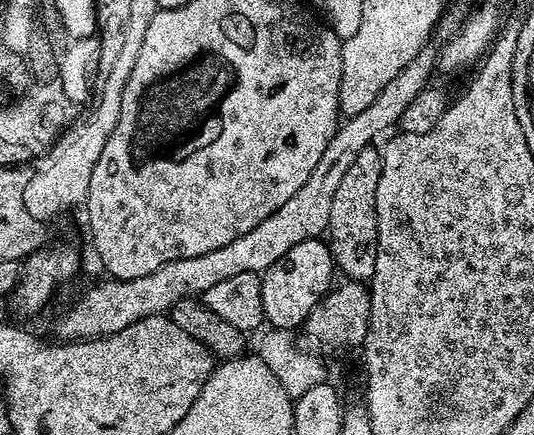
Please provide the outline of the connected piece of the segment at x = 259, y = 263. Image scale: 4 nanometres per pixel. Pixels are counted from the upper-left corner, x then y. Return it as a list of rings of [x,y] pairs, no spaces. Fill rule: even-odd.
[[[425,46],[409,62],[409,66],[405,66],[405,70],[401,70],[401,74],[397,74],[397,78],[390,80],[385,90],[381,90],[381,94],[377,94],[377,98],[366,110],[361,110],[361,114],[356,116],[348,116],[340,123],[333,138],[329,138],[329,146],[325,146],[325,151],[321,154],[321,159],[317,161],[313,174],[309,174],[309,178],[305,181],[305,186],[301,186],[301,190],[297,190],[297,194],[293,194],[293,198],[289,198],[289,202],[285,202],[281,210],[273,210],[273,214],[269,214],[265,222],[249,230],[249,234],[241,234],[241,238],[233,238],[233,242],[229,242],[229,246],[221,246],[221,250],[209,250],[209,254],[197,254],[197,258],[177,258],[177,262],[165,262],[161,270],[153,270],[153,274],[145,274],[145,278],[133,278],[132,280],[103,278],[100,284],[93,285],[60,318],[58,339],[63,342],[96,340],[102,336],[117,334],[117,330],[125,330],[125,326],[133,326],[133,322],[141,322],[141,318],[170,313],[172,306],[177,302],[202,297],[205,290],[210,290],[216,282],[225,282],[225,278],[234,278],[236,274],[249,274],[250,272],[262,274],[269,266],[273,266],[273,262],[277,262],[277,258],[285,258],[287,251],[293,250],[297,242],[320,239],[329,226],[329,213],[333,207],[334,194],[343,176],[349,171],[349,166],[353,166],[357,154],[361,154],[361,150],[372,147],[376,143],[375,139],[386,128],[394,129],[398,125],[401,114],[405,114],[405,106],[409,106],[409,102],[413,102],[413,98],[417,98],[417,94],[421,94],[421,90],[425,90],[432,83],[431,75],[434,72],[437,72],[436,49]]]

